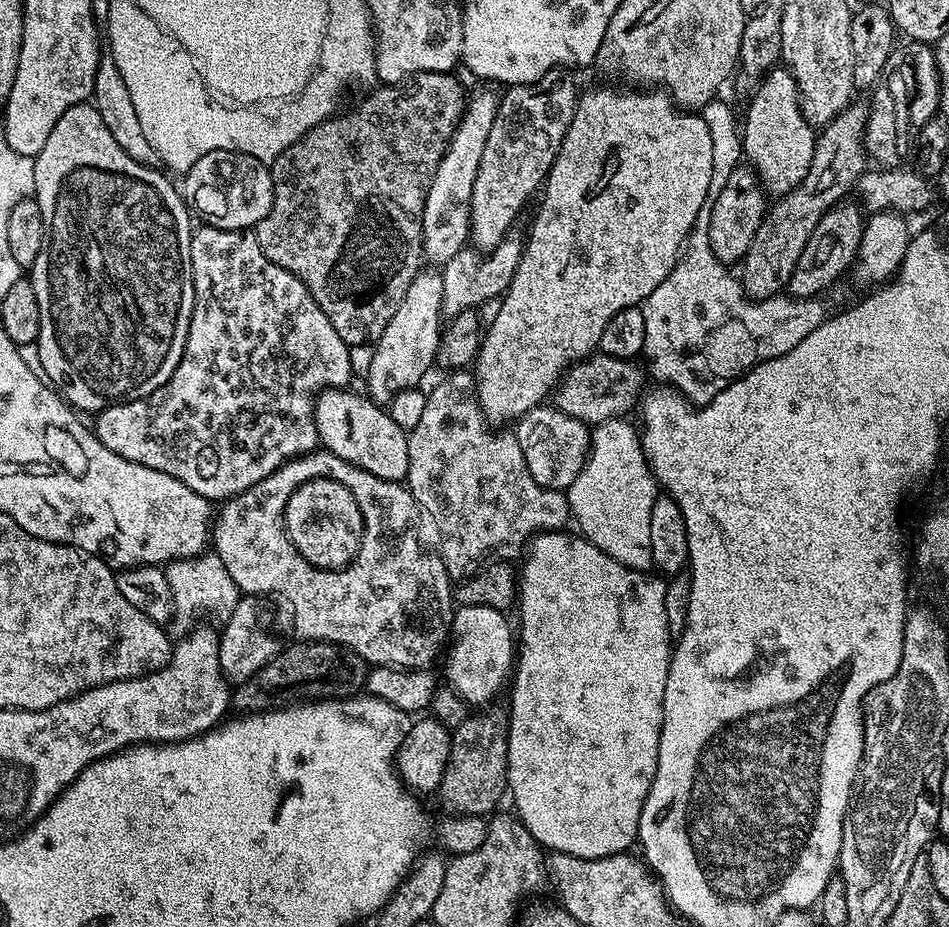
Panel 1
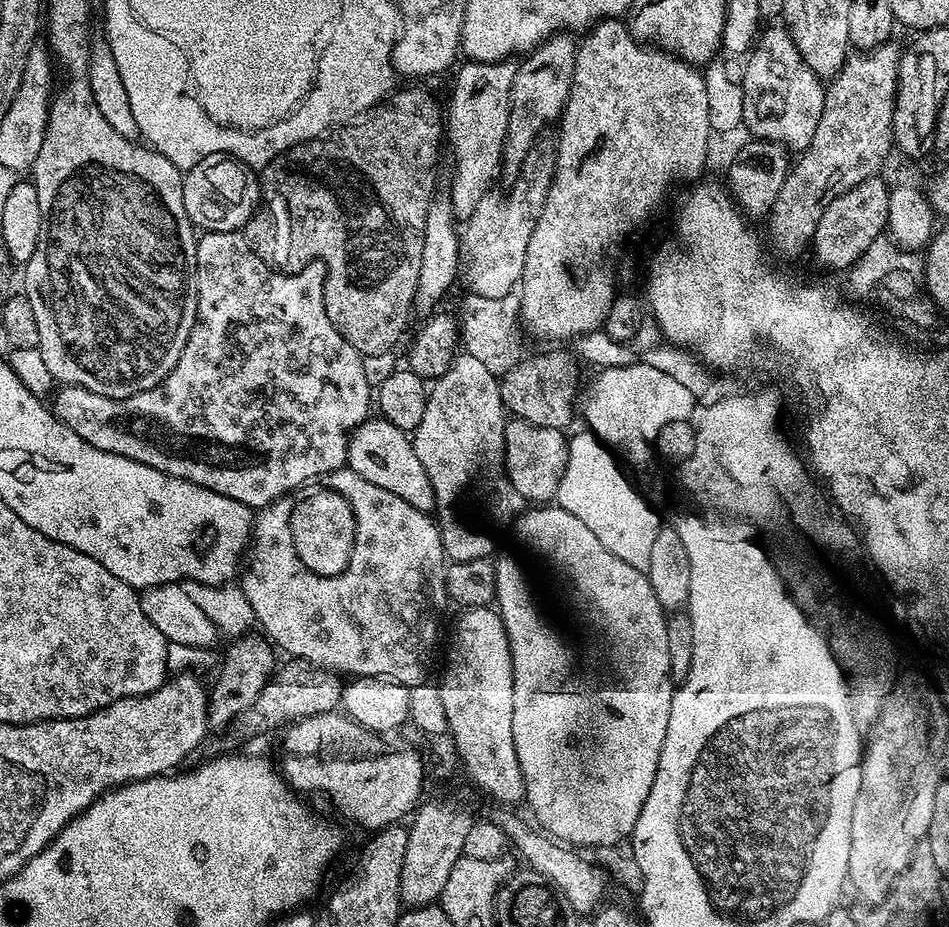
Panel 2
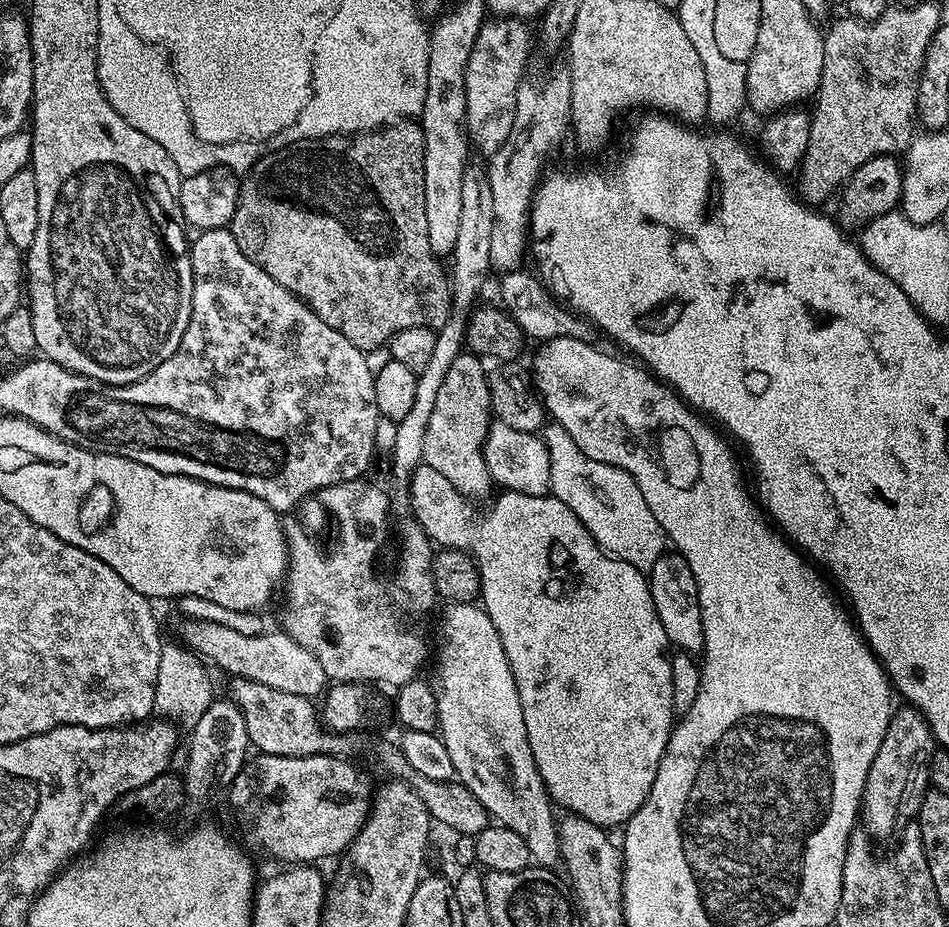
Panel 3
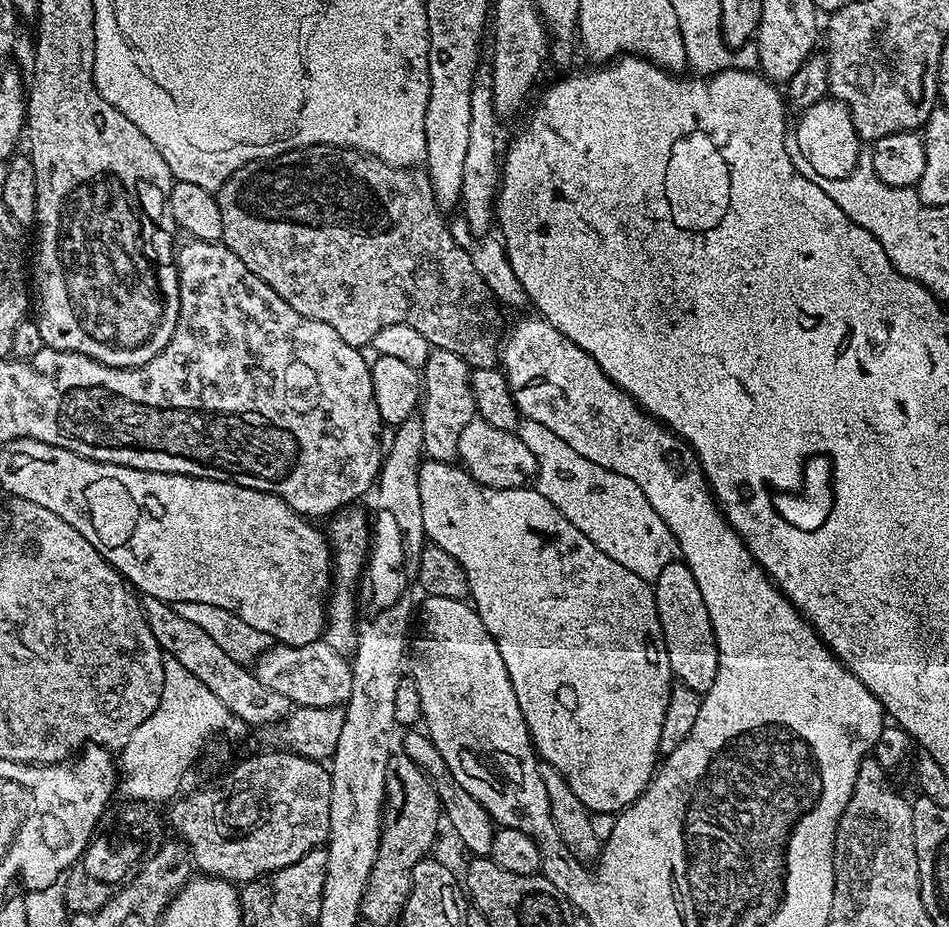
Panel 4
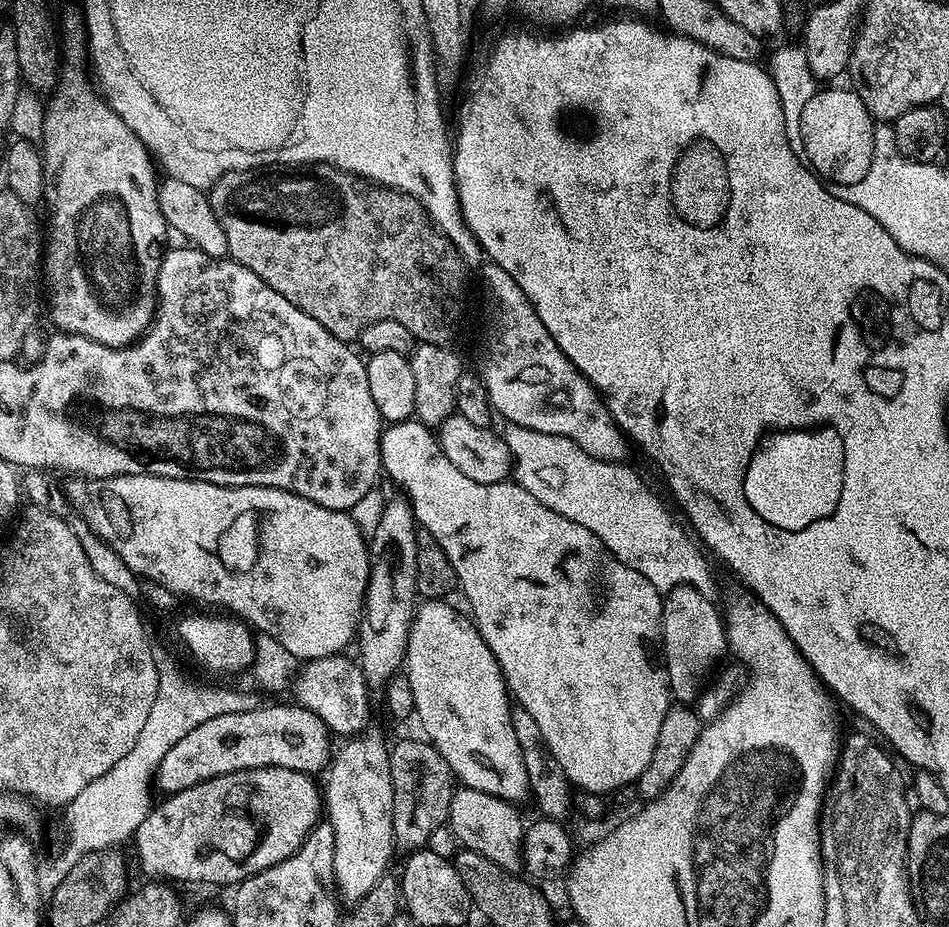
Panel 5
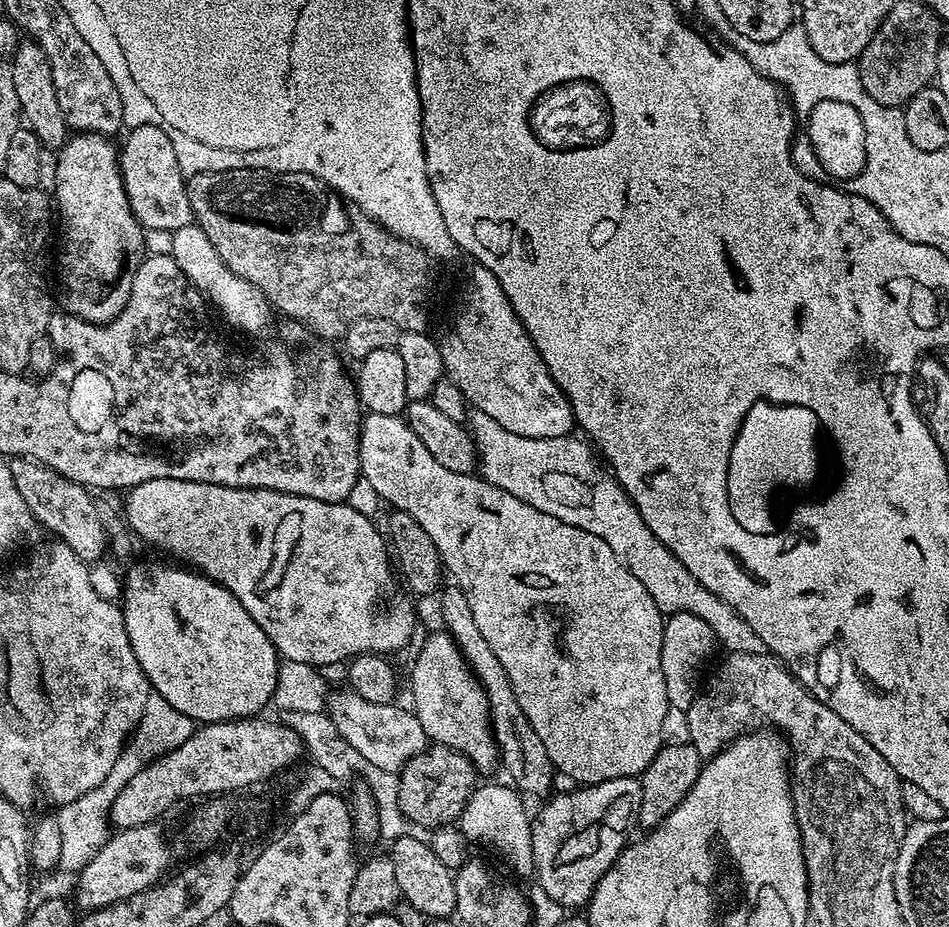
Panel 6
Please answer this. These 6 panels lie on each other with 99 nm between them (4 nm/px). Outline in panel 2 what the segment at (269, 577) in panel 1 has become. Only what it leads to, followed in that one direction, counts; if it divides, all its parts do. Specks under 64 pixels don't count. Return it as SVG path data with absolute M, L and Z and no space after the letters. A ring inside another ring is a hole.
M347 466L328 473L326 488L337 492L349 503L356 523L356 544L352 560L344 572L334 577L320 577L302 564L291 538L290 518L293 501L281 498L255 513L252 538L246 552L246 563L238 576L238 587L246 594L259 631L281 653L305 660L348 678L382 676L409 688L429 679L432 651L440 632L440 611L449 603L444 589L446 557L439 523L429 513L410 506L398 494L366 482Z

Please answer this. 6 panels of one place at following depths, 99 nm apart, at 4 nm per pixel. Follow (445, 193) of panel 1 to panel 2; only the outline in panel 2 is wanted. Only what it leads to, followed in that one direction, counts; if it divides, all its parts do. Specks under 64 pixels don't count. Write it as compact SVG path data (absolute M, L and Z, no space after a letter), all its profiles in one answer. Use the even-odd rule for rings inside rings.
M505 58L494 62L464 62L455 69L450 106L446 108L446 140L452 143L452 189L446 192L457 221L469 220L476 204L489 195L492 179L501 171L504 139L510 122L510 90L517 65Z

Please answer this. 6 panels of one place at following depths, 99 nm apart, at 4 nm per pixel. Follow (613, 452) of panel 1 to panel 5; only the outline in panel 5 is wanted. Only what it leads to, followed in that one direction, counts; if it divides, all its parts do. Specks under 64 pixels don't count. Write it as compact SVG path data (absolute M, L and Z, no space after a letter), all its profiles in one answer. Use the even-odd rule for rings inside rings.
M505 423L503 427L502 435L512 455L515 483L523 486L530 494L534 494L534 498L538 498L542 506L550 506L554 514L562 514L562 518L570 518L570 522L586 526L590 534L597 536L608 547L610 554L614 554L622 563L630 566L630 570L638 570L638 574L642 574L642 578L646 578L646 582L650 582L650 586L654 586L661 594L667 594L672 588L688 584L708 600L717 599L716 580L712 577L711 566L708 565L709 557L690 535L689 529L668 513L669 505L667 503L664 505L648 489L647 482L628 465L628 462L594 458L586 454L582 446L570 442L570 438L542 434L538 430L530 430L517 424Z

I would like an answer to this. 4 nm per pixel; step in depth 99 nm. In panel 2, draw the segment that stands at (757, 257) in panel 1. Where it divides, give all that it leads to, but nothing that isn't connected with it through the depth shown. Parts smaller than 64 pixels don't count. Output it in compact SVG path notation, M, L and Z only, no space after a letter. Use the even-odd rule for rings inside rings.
M896 42L878 46L872 52L853 51L844 61L839 74L832 77L827 85L822 118L818 118L814 138L810 138L810 146L795 157L794 163L789 167L786 182L782 182L782 190L778 190L778 198L772 211L766 217L766 240L770 248L772 243L772 248L778 255L785 256L788 260L802 255L803 252L805 255L814 238L814 230L818 230L818 218L822 218L826 206L830 206L830 202L834 202L838 194L846 194L846 190L854 190L858 182L866 182L866 178L877 175L881 171L880 167L887 162L888 155L894 152L892 123L901 55L901 45L896 45Z

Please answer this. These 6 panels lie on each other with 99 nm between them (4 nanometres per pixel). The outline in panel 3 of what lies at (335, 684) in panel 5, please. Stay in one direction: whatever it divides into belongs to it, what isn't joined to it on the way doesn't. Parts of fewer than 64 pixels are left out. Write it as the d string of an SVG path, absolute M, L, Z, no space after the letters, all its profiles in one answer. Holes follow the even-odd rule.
M185 618L180 624L180 636L188 648L210 664L217 664L222 671L228 672L229 677L241 676L262 682L262 686L274 686L274 690L286 690L286 694L309 698L319 697L329 683L328 675L322 670L322 662L318 662L306 646L298 646L298 642L283 630L265 630L251 636L238 634L238 630L230 630L230 626L218 626L216 622Z

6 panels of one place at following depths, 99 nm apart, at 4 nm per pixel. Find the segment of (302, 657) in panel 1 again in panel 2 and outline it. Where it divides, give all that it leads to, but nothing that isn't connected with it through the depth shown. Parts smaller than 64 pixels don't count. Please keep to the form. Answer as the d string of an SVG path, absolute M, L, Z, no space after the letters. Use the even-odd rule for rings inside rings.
M295 658L281 663L273 672L268 685L254 698L254 702L234 722L230 722L223 734L209 734L204 737L204 752L207 760L215 756L235 753L247 740L260 736L263 732L272 732L275 728L281 729L284 725L294 720L300 720L304 716L313 716L323 712L334 712L341 707L340 699L344 693L345 681L339 675L325 668L314 666L305 660Z

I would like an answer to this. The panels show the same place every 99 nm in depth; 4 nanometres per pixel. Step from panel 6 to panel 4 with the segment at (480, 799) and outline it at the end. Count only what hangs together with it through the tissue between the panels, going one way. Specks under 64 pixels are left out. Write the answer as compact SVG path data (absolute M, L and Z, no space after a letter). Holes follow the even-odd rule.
M408 730L405 732L408 733L404 736L402 750L430 778L431 784L439 796L444 815L450 818L454 829L464 841L469 853L474 856L489 855L496 829L492 817L476 799L467 794L466 790L458 784L457 779L454 778L454 774L451 773L449 766L446 764L446 758L442 758L442 754L438 754L438 746L434 746L434 742L428 737L427 731Z

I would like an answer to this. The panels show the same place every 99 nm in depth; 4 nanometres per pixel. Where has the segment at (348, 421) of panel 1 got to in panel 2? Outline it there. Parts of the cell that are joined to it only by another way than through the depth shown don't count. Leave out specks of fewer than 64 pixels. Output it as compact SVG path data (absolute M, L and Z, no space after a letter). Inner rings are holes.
M369 419L352 433L348 442L347 467L352 468L354 474L362 474L366 482L374 482L374 486L398 494L398 498L410 502L410 506L418 510L431 513L435 509L436 499L430 480L426 478L426 470L422 470L422 462L418 462L418 454L414 454L411 435L398 430L398 426L386 419Z

